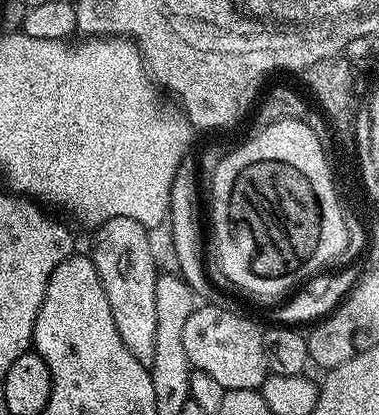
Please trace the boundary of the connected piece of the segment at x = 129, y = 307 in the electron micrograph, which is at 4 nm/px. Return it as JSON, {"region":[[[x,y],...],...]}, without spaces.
{"region":[[[131,218],[104,220],[96,229],[91,259],[107,296],[119,338],[138,362],[152,365],[155,358],[155,282],[159,275],[148,246],[146,228]]]}

